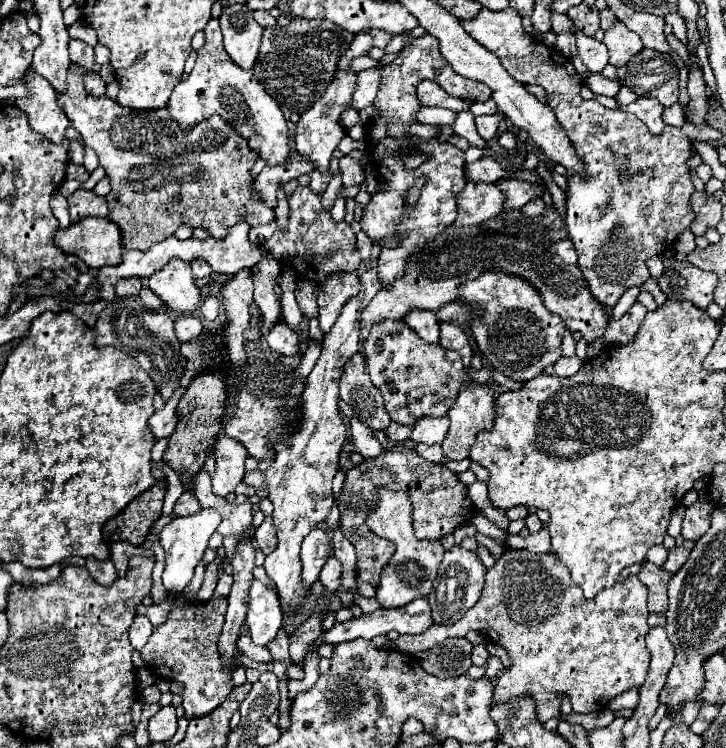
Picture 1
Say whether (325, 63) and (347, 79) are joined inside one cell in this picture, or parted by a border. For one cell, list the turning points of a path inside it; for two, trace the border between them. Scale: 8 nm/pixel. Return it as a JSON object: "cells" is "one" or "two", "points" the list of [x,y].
{"cells":"two","points":[[314,104],[314,101],[317,101],[318,97],[325,93],[329,82],[333,80],[337,62],[349,49],[351,42],[354,40],[354,35]]}

